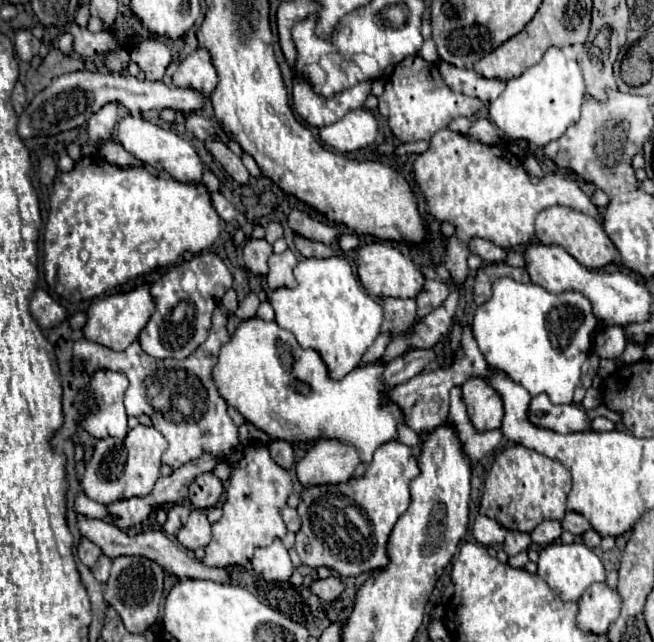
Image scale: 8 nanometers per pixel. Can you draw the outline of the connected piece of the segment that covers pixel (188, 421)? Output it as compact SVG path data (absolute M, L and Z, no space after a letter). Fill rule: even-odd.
M216 308L212 314L212 328L206 342L200 344L184 360L152 358L140 348L138 342L130 344L122 352L116 352L88 340L78 340L72 348L72 356L76 360L74 372L94 374L96 370L114 370L126 374L130 380L130 386L124 394L126 414L148 414L152 418L152 426L168 440L162 462L176 470L182 464L198 458L202 452L226 456L238 444L238 426L228 416L228 406L220 398L212 382L212 366L216 364L220 346L228 342L228 338L230 334L226 330L226 316Z

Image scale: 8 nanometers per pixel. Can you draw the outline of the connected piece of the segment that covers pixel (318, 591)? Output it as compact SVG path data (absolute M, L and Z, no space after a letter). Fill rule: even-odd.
M330 576L330 578L326 578L326 580L316 580L310 590L312 590L316 596L320 596L322 600L332 602L332 600L336 600L336 598L344 592L344 588L346 588L346 584L344 584L340 578Z

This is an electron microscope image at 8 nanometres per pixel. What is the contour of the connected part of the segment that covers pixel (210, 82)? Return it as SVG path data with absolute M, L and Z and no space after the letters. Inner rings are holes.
M198 48L188 58L184 58L180 62L176 74L172 76L172 84L176 88L192 86L192 90L200 90L208 98L210 92L218 84L218 76L216 76L216 70L210 62L208 52L204 48Z

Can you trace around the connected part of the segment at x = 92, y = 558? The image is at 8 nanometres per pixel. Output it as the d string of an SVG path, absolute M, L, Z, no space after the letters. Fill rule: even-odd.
M86 538L80 542L80 546L78 546L78 558L82 560L82 564L86 564L88 568L94 568L100 556L102 556L102 550L94 542L88 542Z

